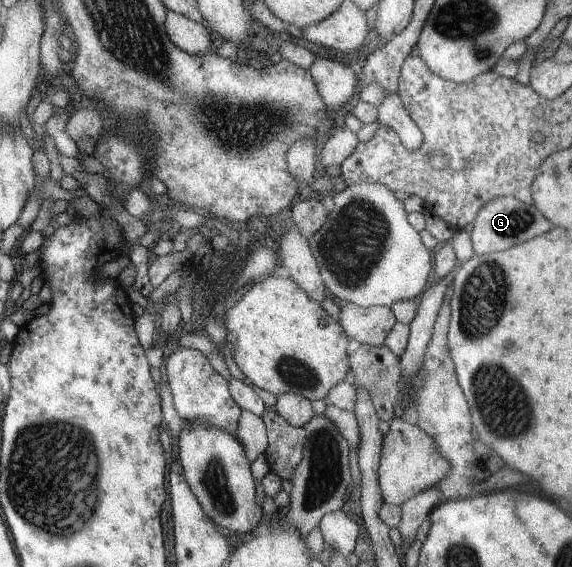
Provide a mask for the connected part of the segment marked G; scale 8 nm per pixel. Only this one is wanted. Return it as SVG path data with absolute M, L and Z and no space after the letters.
M510 196L490 199L478 209L471 222L472 230L468 233L468 237L470 237L472 251L476 255L502 251L502 249L518 245L522 241L528 241L534 235L546 233L552 227L550 221L546 221L542 214L535 209L534 204L525 204Z

